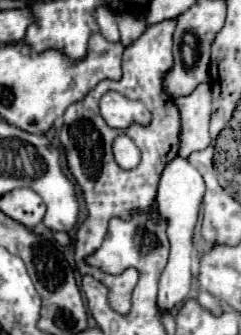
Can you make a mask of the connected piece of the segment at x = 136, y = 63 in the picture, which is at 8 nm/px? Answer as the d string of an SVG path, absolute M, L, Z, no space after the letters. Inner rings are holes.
M165 19L161 23L147 25L143 35L135 43L127 45L123 51L123 77L119 81L105 79L105 81L97 83L97 87L93 91L89 91L81 101L69 105L65 115L63 115L65 125L59 133L59 139L63 143L65 155L67 155L67 167L69 167L71 175L75 177L77 185L81 187L83 199L87 205L87 219L75 231L73 249L75 249L77 271L81 275L93 275L95 279L99 279L109 289L109 295L107 295L109 305L113 307L113 311L117 311L121 315L127 315L131 309L135 271L127 269L119 275L109 275L105 271L87 267L83 259L101 245L101 241L107 233L107 223L111 217L127 219L135 211L149 209L149 205L155 199L157 183L159 183L159 177L161 177L165 165L171 159L175 159L175 155L177 155L177 149L179 149L179 111L163 87L165 75L173 69L171 47L173 47L175 25L177 25L177 19ZM107 91L119 91L121 95L125 95L129 99L145 103L145 107L153 115L151 125L141 127L141 125L133 123L127 129L109 129L105 125L105 121L101 119L99 107L97 107L99 99ZM119 133L125 133L127 137L131 137L137 143L137 147L141 149L141 163L131 171L123 171L115 163L113 153L111 153L111 143Z

